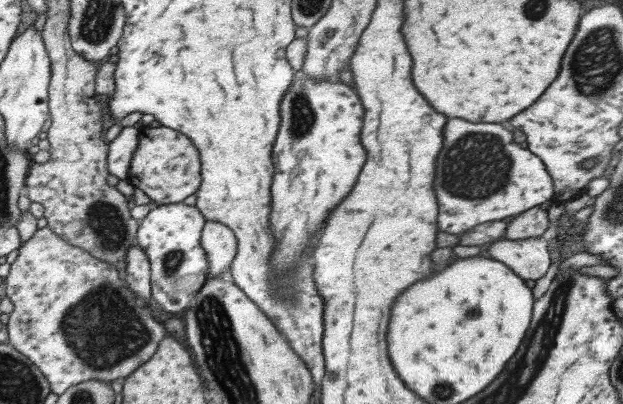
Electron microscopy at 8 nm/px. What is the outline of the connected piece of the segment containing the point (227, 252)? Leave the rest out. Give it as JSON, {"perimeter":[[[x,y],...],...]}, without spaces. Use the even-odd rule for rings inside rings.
{"perimeter":[[[205,221],[200,233],[200,246],[206,255],[210,275],[221,275],[230,268],[236,252],[236,237],[228,227],[216,221]]]}

